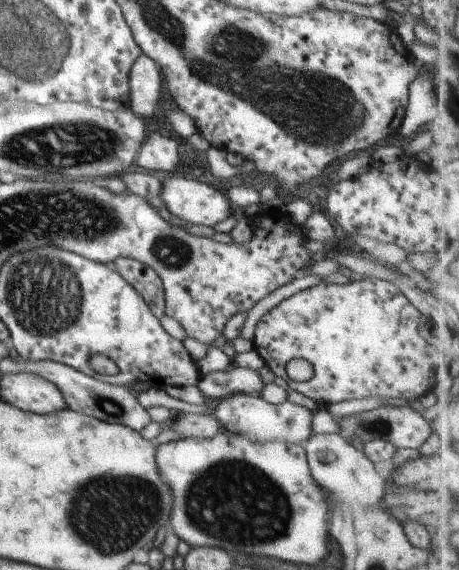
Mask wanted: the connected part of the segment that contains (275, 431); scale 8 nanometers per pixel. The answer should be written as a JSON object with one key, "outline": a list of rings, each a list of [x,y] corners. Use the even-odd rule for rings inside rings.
{"outline":[[[233,393],[223,400],[213,402],[213,418],[224,432],[237,433],[251,443],[265,441],[281,441],[291,445],[304,444],[311,433],[313,413],[301,405],[295,405],[287,400],[278,405],[264,401],[259,394]]]}

